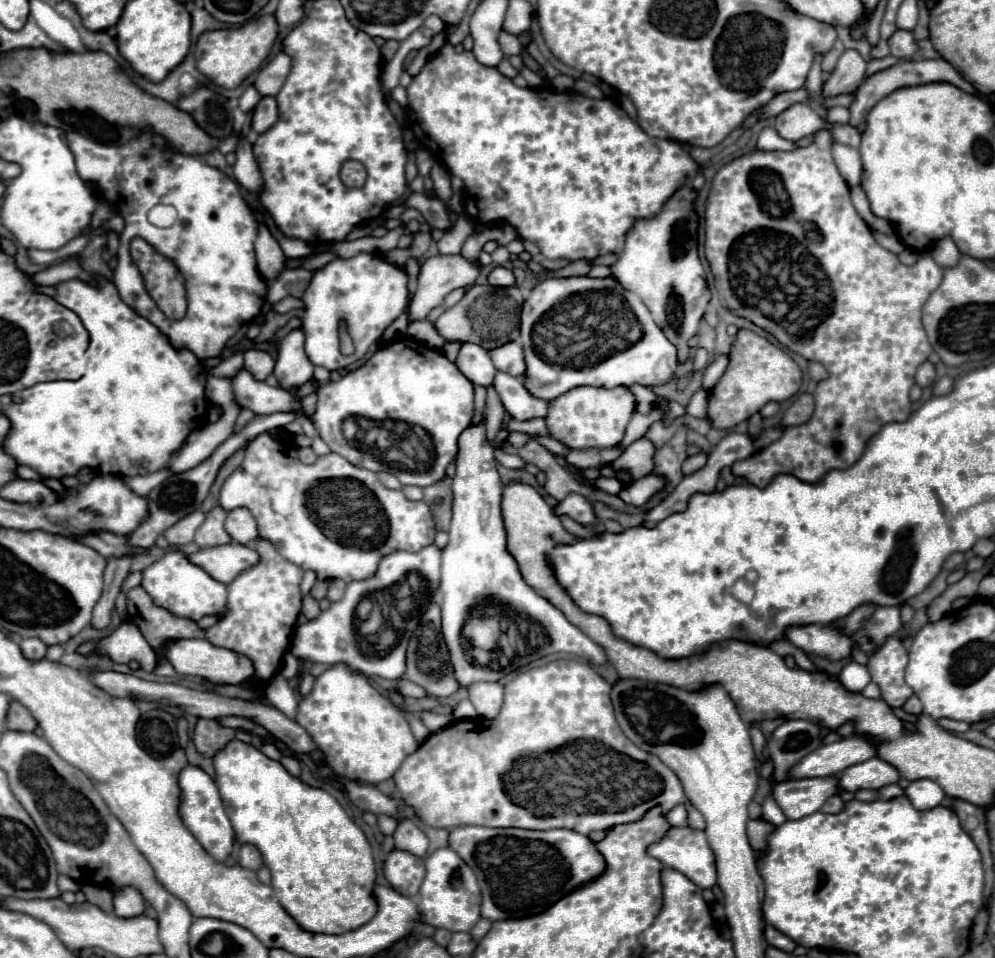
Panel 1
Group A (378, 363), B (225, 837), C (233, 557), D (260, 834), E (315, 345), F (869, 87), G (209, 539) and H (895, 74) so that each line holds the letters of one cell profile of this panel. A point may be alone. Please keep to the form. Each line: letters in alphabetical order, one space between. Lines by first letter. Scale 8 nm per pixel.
A
B
C
D
E
F H
G

